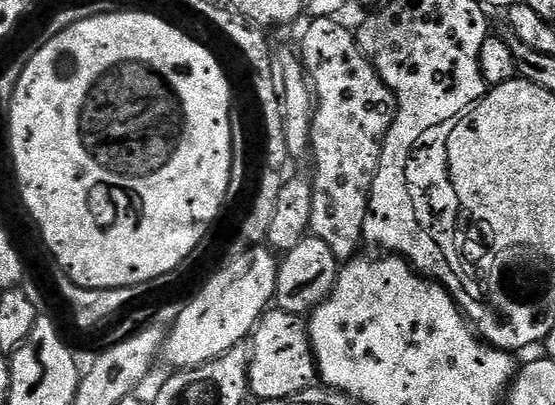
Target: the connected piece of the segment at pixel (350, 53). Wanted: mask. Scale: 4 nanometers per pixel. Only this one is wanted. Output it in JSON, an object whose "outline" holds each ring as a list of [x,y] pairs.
{"outline":[[[320,17],[319,19],[311,18],[310,28],[302,35],[302,51],[300,50],[300,58],[303,67],[306,69],[306,74],[310,80],[312,88],[312,118],[310,121],[310,151],[314,155],[314,175],[312,174],[312,186],[314,192],[312,193],[312,215],[310,217],[309,234],[320,238],[328,248],[332,249],[332,253],[338,261],[346,261],[355,254],[357,247],[363,246],[362,230],[364,229],[364,213],[368,209],[368,197],[370,196],[370,189],[376,169],[380,165],[380,153],[382,152],[382,142],[388,133],[388,129],[394,120],[394,94],[387,89],[384,81],[380,77],[380,73],[374,68],[374,64],[368,61],[368,57],[364,57],[364,53],[360,49],[355,32],[350,31],[342,23],[337,23],[339,20],[334,17]]]}

